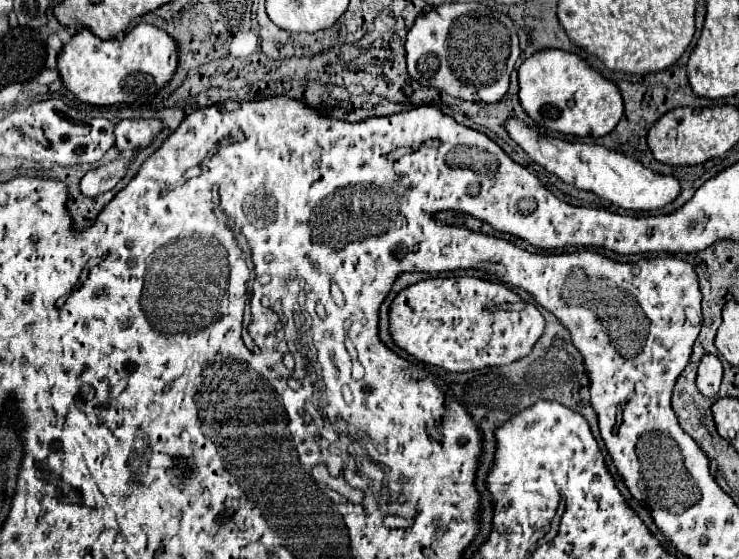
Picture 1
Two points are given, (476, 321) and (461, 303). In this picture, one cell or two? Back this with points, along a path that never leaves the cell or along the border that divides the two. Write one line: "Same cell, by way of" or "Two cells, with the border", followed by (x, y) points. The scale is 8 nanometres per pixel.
Same cell, by way of (471, 311)

